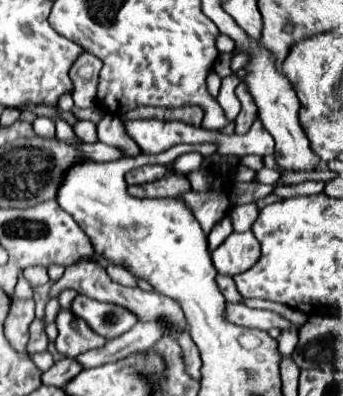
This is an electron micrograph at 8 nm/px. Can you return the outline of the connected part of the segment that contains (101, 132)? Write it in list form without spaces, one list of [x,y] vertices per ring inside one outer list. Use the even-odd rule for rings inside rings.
[[[110,115],[102,117],[102,121],[98,123],[98,139],[106,145],[124,149],[128,157],[134,157],[140,153],[140,147],[134,143],[134,139],[130,139],[130,135],[126,133],[126,127],[118,117],[110,117]]]

